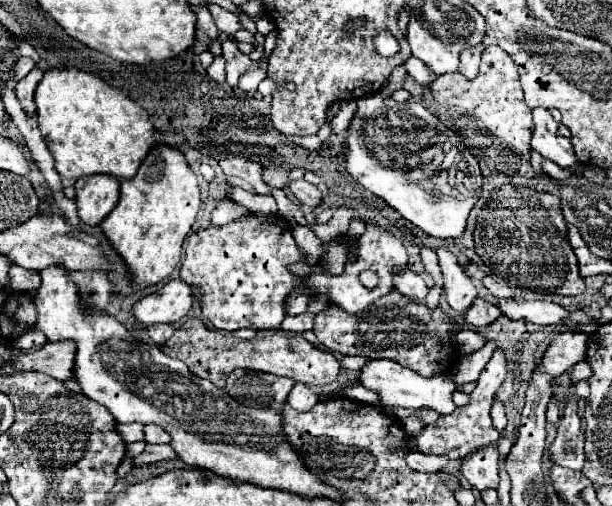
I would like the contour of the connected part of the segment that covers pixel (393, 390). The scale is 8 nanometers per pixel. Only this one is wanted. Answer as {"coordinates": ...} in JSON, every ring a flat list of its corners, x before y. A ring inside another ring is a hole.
{"coordinates":[[379,359,379,361,369,361,361,371,359,371,359,383,369,389,375,391,379,395,381,405,391,405,391,407,407,407,407,409,435,409,441,415,449,415,455,411,455,403,451,399,453,395,453,379,451,375,435,375,431,379,421,377,419,373,399,365,399,363,391,363,389,359]]}

